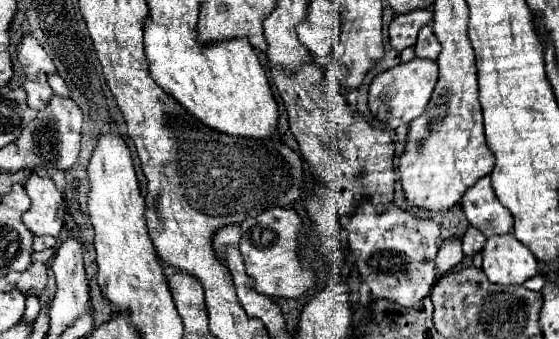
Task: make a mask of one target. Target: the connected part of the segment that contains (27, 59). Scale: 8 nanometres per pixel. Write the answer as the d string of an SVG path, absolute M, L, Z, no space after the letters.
M24 36L20 42L18 60L24 68L24 74L30 76L30 80L34 80L34 76L38 76L38 72L56 74L56 66L50 60L50 56L46 54L46 50L30 36Z

